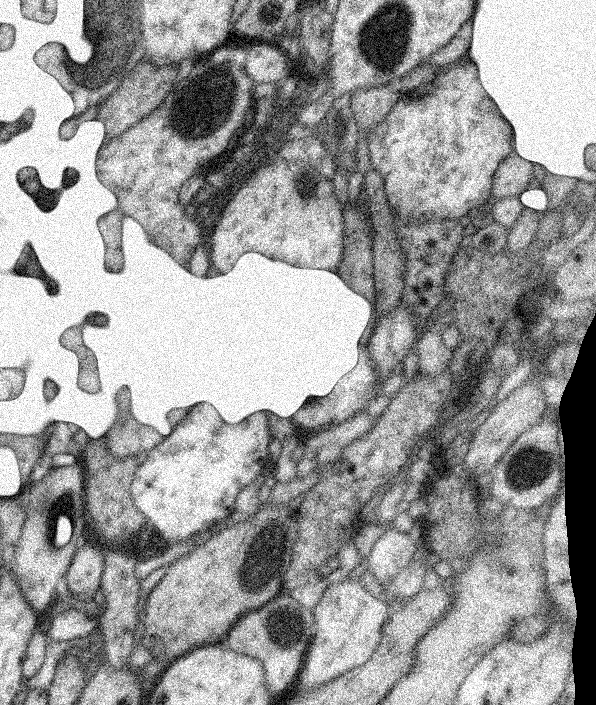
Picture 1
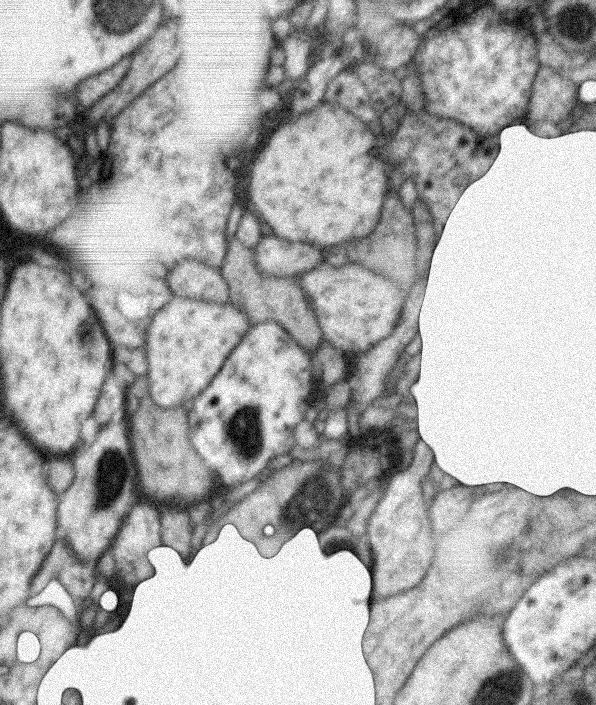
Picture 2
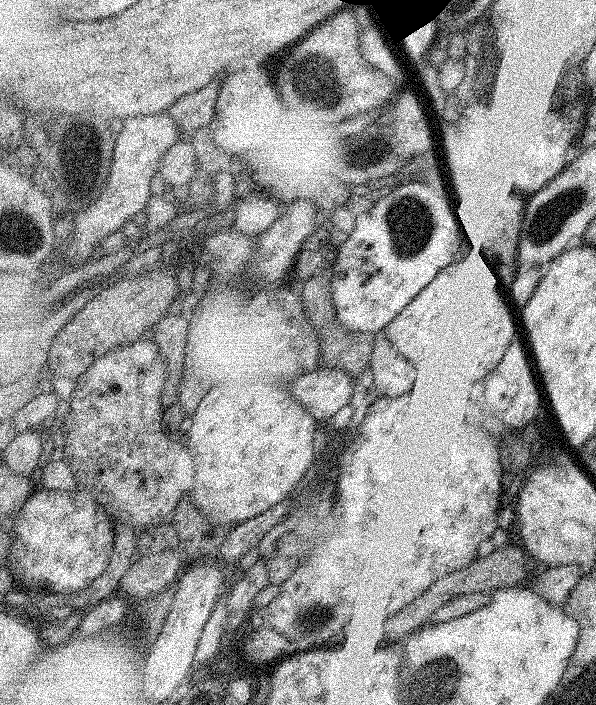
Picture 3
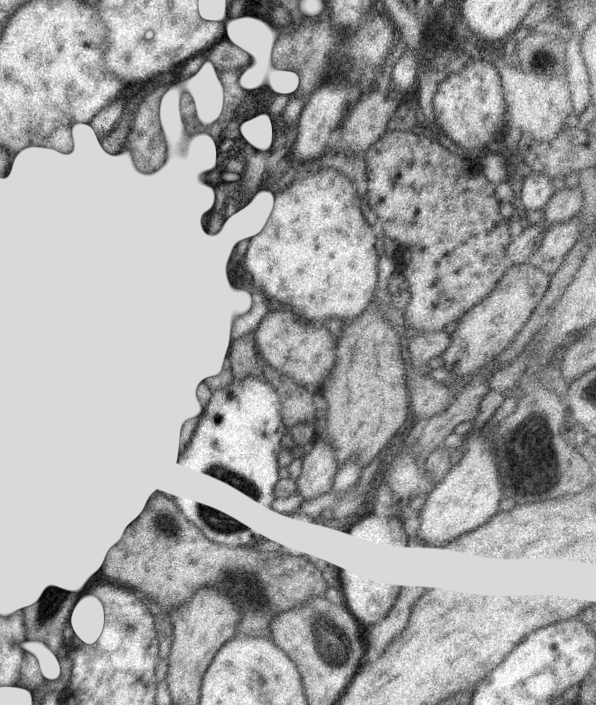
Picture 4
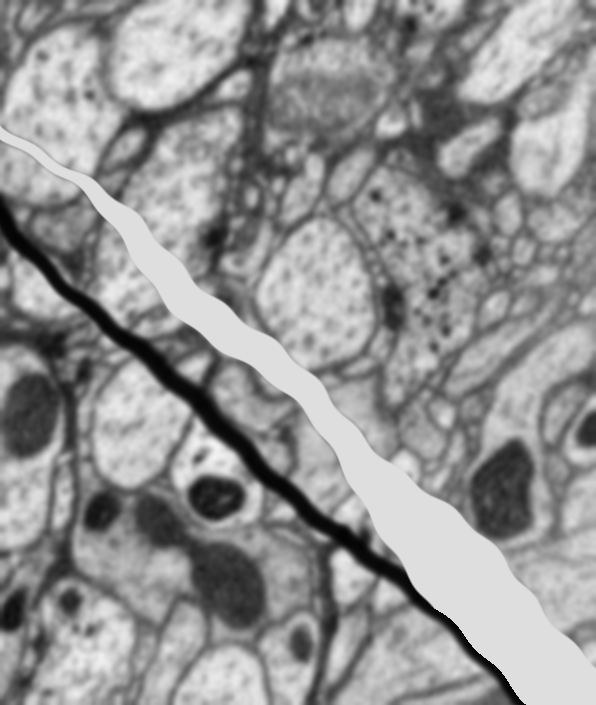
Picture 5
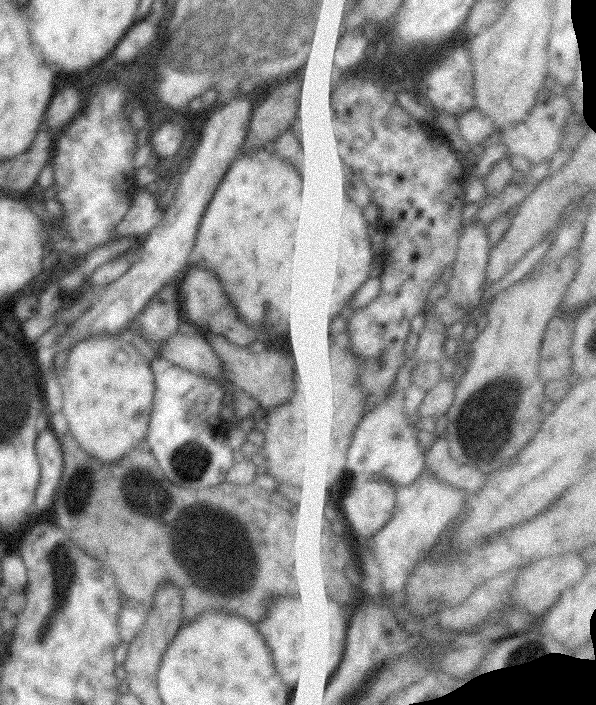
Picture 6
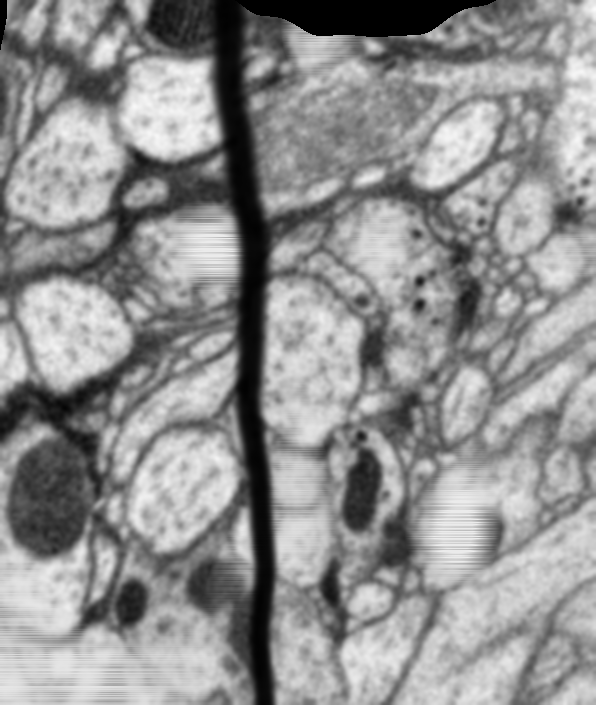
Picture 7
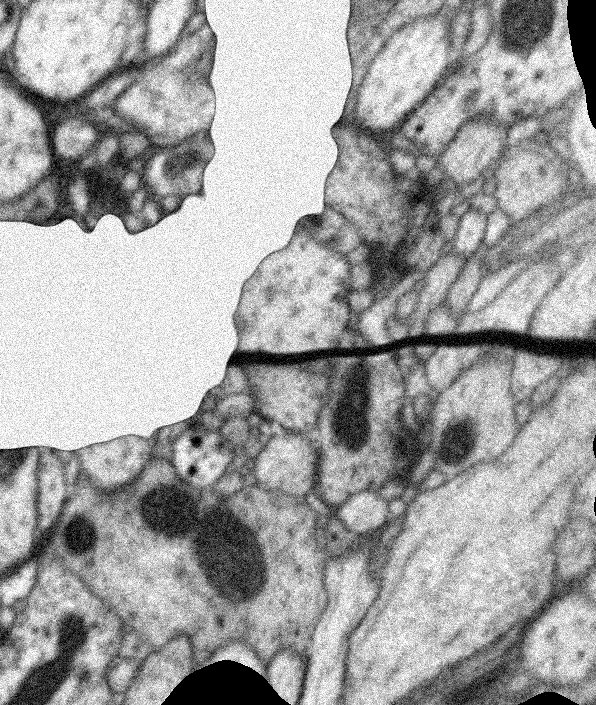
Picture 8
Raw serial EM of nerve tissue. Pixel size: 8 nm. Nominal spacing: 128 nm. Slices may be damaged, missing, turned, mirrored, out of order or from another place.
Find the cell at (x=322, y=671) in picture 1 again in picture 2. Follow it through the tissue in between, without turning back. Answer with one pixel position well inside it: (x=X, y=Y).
(x=400, y=532)

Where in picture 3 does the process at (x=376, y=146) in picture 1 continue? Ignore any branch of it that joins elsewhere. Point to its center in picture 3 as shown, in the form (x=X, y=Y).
(x=62, y=541)

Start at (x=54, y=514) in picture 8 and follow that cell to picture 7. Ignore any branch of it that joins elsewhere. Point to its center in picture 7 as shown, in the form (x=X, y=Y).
(x=107, y=552)

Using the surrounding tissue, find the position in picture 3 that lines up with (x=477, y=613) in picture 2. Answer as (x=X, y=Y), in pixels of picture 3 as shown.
(x=173, y=1)

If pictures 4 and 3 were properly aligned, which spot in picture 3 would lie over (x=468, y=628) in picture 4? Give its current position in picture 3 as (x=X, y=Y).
(x=162, y=39)

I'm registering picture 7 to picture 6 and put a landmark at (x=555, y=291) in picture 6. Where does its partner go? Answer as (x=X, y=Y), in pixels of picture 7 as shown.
(x=563, y=412)

